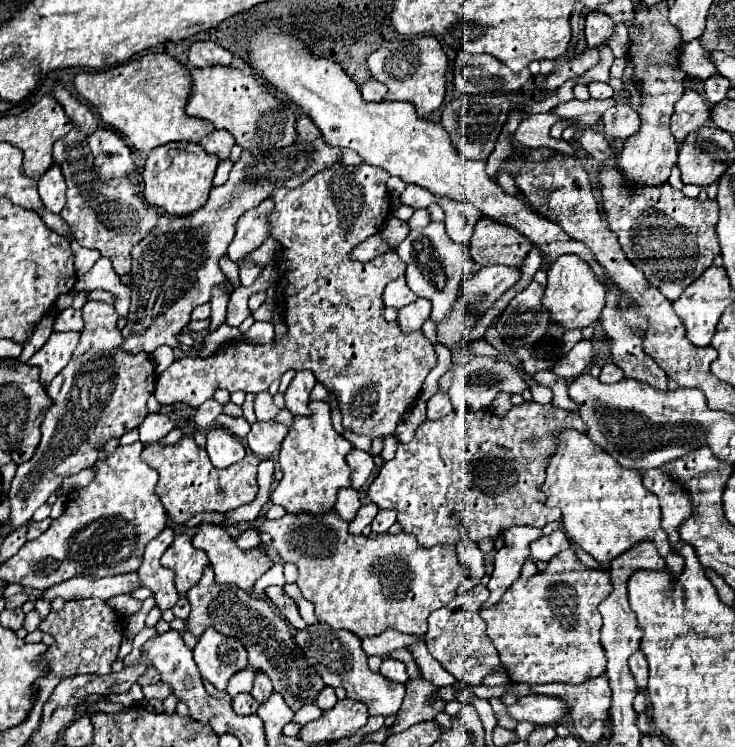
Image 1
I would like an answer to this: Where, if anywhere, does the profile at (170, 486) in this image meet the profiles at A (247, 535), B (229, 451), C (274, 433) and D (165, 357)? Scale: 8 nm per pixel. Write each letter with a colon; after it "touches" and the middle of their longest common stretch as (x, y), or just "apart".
A: apart
B: touches (223, 467)
C: touches (254, 453)
D: apart

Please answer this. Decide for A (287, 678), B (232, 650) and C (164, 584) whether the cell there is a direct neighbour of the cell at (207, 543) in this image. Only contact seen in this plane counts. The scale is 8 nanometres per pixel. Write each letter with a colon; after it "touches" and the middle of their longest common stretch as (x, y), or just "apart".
A: touches (227, 583)
B: apart
C: apart

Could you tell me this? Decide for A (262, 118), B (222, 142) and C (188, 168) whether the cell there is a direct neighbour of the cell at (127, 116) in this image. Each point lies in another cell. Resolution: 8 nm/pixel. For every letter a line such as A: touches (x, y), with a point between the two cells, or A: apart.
A: touches (185, 102)
B: touches (205, 135)
C: touches (173, 141)

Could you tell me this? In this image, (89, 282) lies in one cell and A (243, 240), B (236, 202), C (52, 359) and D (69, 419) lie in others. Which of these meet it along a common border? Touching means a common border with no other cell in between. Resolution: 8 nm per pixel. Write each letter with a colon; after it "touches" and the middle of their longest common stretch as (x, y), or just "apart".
A: apart
B: touches (129, 300)
C: apart
D: touches (114, 309)

